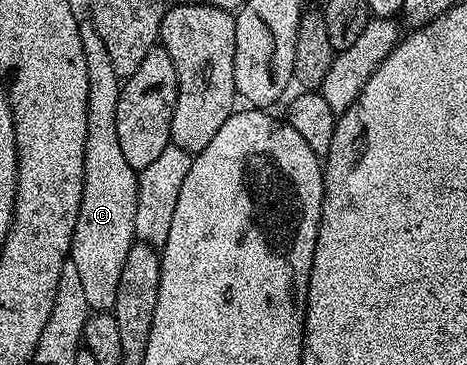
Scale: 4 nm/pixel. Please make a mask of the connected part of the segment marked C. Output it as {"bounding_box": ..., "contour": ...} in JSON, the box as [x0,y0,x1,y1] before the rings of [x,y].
{"bounding_box":[69,21,139,312],"contour":[[[79,21],[78,31],[84,44],[84,56],[88,60],[88,132],[84,144],[84,192],[80,200],[80,216],[76,216],[76,228],[72,232],[69,260],[76,264],[80,272],[81,285],[91,311],[110,312],[116,304],[116,288],[120,288],[124,260],[136,241],[134,229],[139,171],[134,170],[128,160],[124,160],[124,152],[120,149],[120,139],[116,132],[116,100],[120,100],[122,87],[116,68],[112,68],[112,59],[108,57],[108,48],[104,48],[104,40],[100,40],[100,32],[96,32],[93,22]]]}

